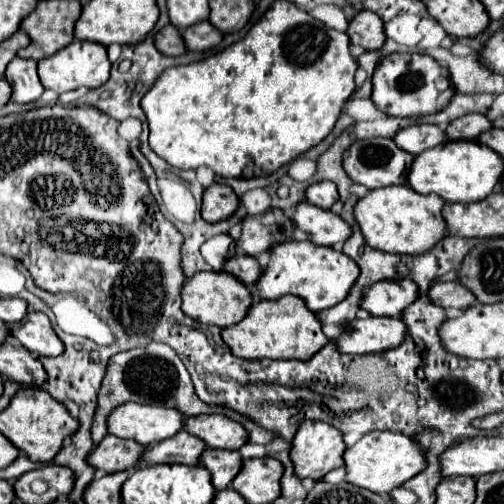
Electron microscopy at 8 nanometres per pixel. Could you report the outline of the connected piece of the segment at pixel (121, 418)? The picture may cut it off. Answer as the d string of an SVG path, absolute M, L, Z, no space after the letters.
M140 403L118 405L108 415L108 433L132 439L140 445L154 445L182 429L184 417L176 409L150 407Z

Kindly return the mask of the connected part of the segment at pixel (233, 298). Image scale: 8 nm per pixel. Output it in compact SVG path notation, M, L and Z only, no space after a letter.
M200 271L182 287L182 311L204 325L228 327L240 323L252 305L252 293L240 279L232 277L230 273L214 273L214 271Z

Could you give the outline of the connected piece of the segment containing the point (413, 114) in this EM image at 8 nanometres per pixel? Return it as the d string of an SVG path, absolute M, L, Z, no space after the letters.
M392 53L378 63L372 77L372 101L382 113L390 117L418 119L438 113L450 103L454 93L456 89L448 77L448 69L442 69L442 65L432 61L428 55Z

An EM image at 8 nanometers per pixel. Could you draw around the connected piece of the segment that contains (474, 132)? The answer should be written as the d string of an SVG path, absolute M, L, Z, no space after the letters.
M470 113L468 117L460 117L460 119L452 121L452 125L446 129L446 137L452 141L478 139L488 129L492 129L492 123L488 121L486 115Z

